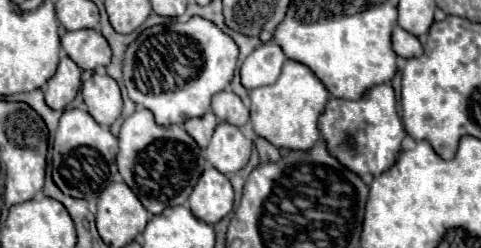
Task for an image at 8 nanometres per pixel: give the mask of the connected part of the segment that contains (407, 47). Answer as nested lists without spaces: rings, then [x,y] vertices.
[[[394,26],[392,30],[392,50],[402,58],[414,58],[422,54],[422,44],[416,36],[402,30],[400,26]]]

